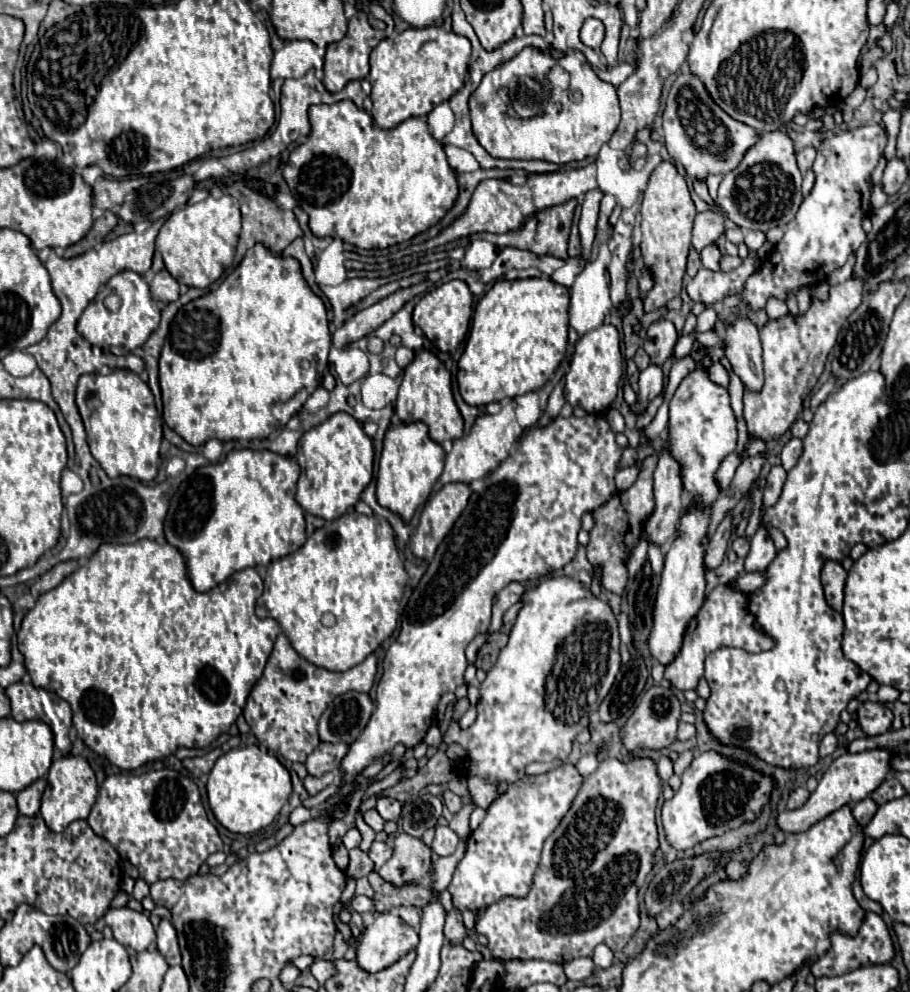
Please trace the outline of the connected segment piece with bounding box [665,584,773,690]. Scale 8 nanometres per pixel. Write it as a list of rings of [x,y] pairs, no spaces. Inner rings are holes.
[[[719,584],[705,598],[705,604],[701,606],[699,614],[695,616],[695,626],[689,626],[687,632],[685,632],[681,652],[665,668],[665,680],[669,680],[673,688],[693,690],[697,686],[699,678],[703,676],[703,660],[705,660],[705,656],[715,652],[721,646],[743,648],[747,652],[765,652],[765,650],[771,650],[771,646],[773,646],[773,640],[767,638],[755,626],[755,618],[747,610],[747,596],[737,592],[729,584]]]

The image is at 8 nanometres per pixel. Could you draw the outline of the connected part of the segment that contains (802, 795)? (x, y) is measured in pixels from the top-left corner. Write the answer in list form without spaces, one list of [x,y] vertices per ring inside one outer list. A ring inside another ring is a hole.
[[[795,788],[793,792],[791,792],[791,796],[789,796],[789,800],[787,800],[787,808],[789,810],[793,810],[793,808],[799,808],[799,806],[803,806],[805,802],[807,802],[807,798],[809,798],[809,790],[807,788]]]

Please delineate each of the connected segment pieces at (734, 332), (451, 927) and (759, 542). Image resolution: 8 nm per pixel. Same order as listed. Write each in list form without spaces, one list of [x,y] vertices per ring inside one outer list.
[[[733,320],[725,332],[727,350],[725,356],[731,362],[733,372],[741,378],[749,392],[763,388],[763,360],[759,330],[747,320]]]
[[[457,910],[449,912],[449,916],[445,920],[443,934],[445,934],[445,940],[449,944],[453,944],[453,946],[457,946],[457,944],[463,942],[463,938],[465,938],[467,932],[465,932],[465,926],[463,926],[463,916]]]
[[[759,526],[751,538],[751,550],[745,558],[745,572],[763,572],[771,564],[771,558],[775,558],[775,546],[769,540],[767,530]]]

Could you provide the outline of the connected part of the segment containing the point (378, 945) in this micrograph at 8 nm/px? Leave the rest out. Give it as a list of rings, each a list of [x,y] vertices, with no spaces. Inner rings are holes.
[[[381,912],[377,914],[375,922],[371,926],[367,926],[363,940],[357,946],[357,964],[367,970],[367,972],[379,972],[391,964],[395,964],[399,958],[403,958],[409,950],[413,950],[417,946],[419,938],[417,932],[407,926],[401,918],[395,918],[395,914],[391,912]]]

